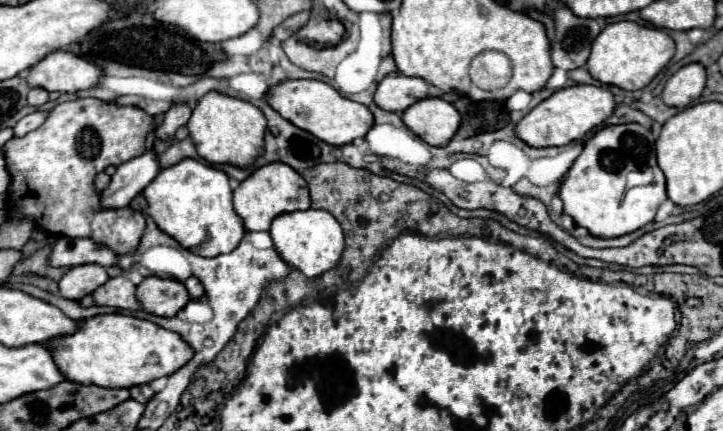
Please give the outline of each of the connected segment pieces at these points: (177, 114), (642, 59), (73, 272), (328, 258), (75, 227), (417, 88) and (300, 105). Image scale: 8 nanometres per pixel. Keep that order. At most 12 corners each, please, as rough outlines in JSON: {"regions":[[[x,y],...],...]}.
{"regions":[[[188,102],[172,104],[156,136],[166,140],[190,118]],[[630,20],[606,24],[586,66],[622,90],[652,82],[674,40]],[[100,264],[74,266],[58,282],[60,296],[80,300],[108,280]],[[326,210],[280,214],[270,228],[282,260],[308,278],[344,252]],[[58,104],[4,144],[8,212],[46,234],[134,254],[130,206],[94,178],[144,154],[152,116]],[[384,76],[374,102],[388,112],[404,112],[428,96],[422,78]],[[286,80],[266,100],[330,146],[374,126],[364,104],[322,80]]]}

